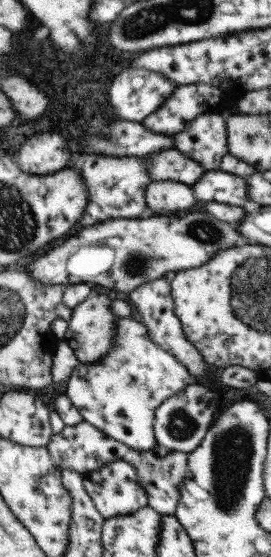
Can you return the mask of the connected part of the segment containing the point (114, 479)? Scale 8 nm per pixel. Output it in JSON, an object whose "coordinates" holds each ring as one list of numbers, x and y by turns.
{"coordinates":[[124,460,108,462,98,470,87,471,84,474,83,485,96,510,105,518,128,515,149,506,149,500,139,481,137,470,134,465]]}

